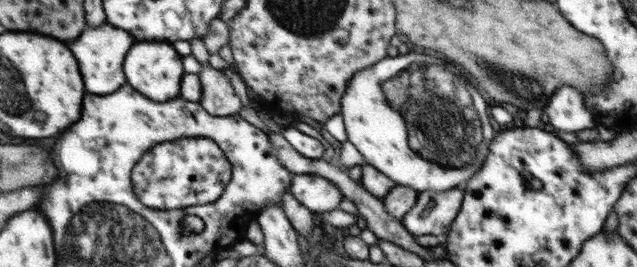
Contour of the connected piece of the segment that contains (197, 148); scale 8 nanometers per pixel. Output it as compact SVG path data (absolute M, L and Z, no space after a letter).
M181 138L158 144L147 151L133 167L133 191L145 206L155 210L175 210L215 202L230 181L232 168L213 140Z

